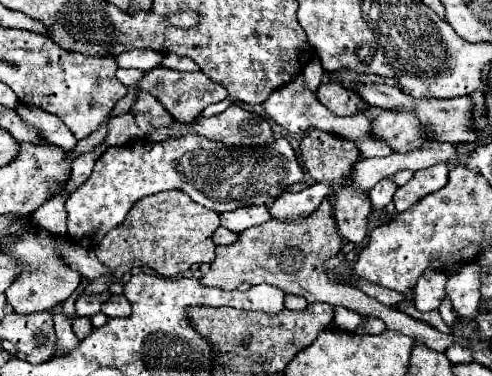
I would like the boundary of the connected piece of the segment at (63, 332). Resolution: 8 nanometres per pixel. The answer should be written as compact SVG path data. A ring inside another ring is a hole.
M62 304L54 306L54 328L56 328L56 356L68 354L72 348L80 346L80 340L72 332L72 320L62 314Z

